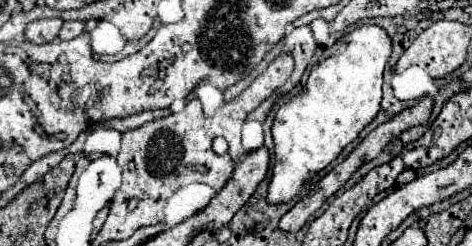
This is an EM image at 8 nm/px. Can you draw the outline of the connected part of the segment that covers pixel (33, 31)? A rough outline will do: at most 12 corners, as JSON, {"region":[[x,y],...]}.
{"region":[[37,19],[23,35],[35,45],[57,37],[61,19]]}

